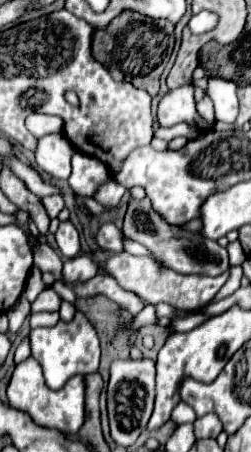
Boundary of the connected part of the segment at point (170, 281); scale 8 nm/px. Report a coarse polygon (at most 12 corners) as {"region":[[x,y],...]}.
{"region":[[113,254],[107,272],[149,304],[197,310],[229,272],[185,276],[151,258]]}

